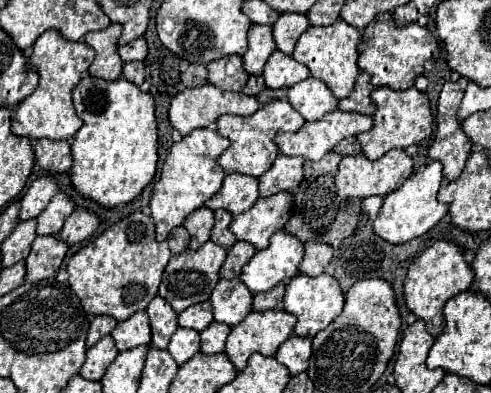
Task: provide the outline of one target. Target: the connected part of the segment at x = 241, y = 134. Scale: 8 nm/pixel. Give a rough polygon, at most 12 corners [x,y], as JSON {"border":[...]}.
{"border":[[274,100],[252,116],[224,114],[218,134],[230,140],[218,164],[262,176],[278,156],[274,136],[306,120]]}

